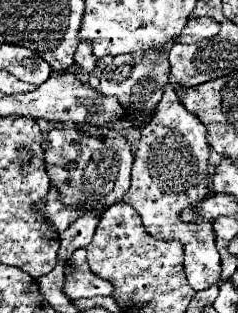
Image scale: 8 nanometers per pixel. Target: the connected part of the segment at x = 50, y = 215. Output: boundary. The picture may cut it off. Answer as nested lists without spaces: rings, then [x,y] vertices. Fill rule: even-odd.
[[[51,187],[51,191],[49,191],[49,197],[47,197],[47,205],[45,205],[45,215],[47,215],[47,219],[49,219],[49,223],[61,233],[61,231],[65,231],[79,215],[81,215],[81,211],[71,211],[71,209],[67,209],[59,199],[57,199],[57,191]]]

